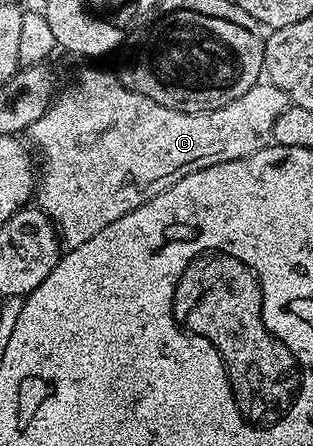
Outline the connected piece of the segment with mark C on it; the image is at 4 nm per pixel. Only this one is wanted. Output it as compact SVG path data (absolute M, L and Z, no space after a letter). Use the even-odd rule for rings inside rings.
M102 68L80 69L74 84L64 88L55 95L48 110L32 122L28 137L36 152L38 147L40 157L40 207L60 229L67 249L84 246L84 242L100 234L104 226L116 222L116 218L124 218L124 214L132 214L136 206L144 206L156 198L156 194L180 182L180 178L220 162L248 158L248 154L267 147L274 135L276 118L291 105L280 86L259 82L231 104L207 108L205 112L181 112L125 88L113 71L105 72Z

